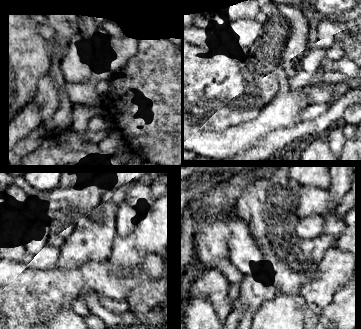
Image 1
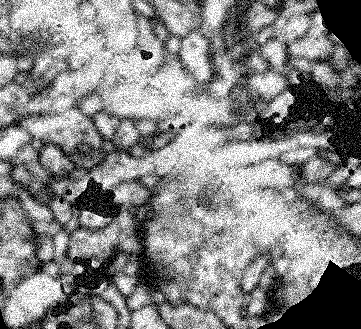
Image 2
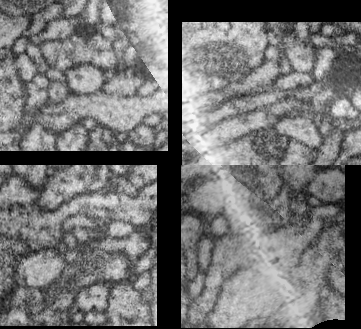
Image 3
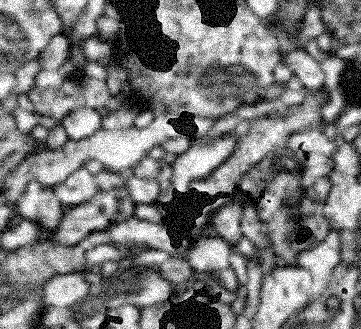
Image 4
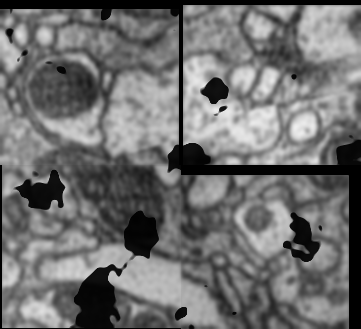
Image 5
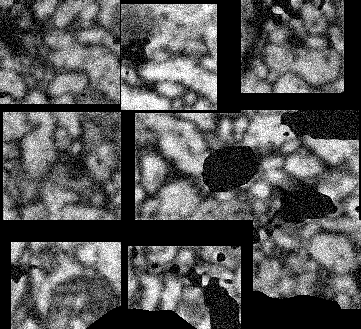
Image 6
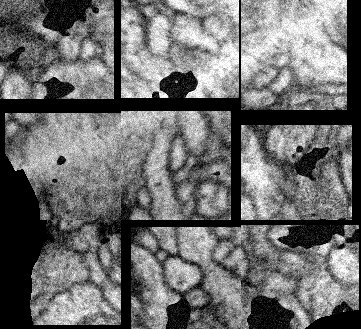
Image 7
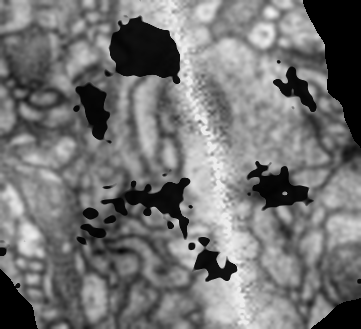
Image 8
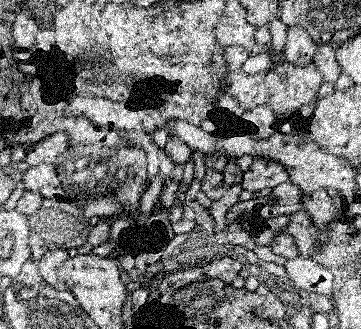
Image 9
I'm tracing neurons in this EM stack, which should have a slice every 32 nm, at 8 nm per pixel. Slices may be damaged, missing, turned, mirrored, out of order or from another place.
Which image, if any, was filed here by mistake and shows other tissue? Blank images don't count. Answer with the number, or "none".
5

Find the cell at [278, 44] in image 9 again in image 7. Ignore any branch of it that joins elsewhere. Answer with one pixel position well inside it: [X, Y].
[98, 275]

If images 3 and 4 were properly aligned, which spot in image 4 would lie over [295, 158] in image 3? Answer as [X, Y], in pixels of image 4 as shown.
[318, 168]

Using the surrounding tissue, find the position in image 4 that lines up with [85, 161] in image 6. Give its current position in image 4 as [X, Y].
[291, 217]

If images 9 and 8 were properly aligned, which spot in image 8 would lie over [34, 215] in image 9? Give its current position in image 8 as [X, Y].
[34, 29]

